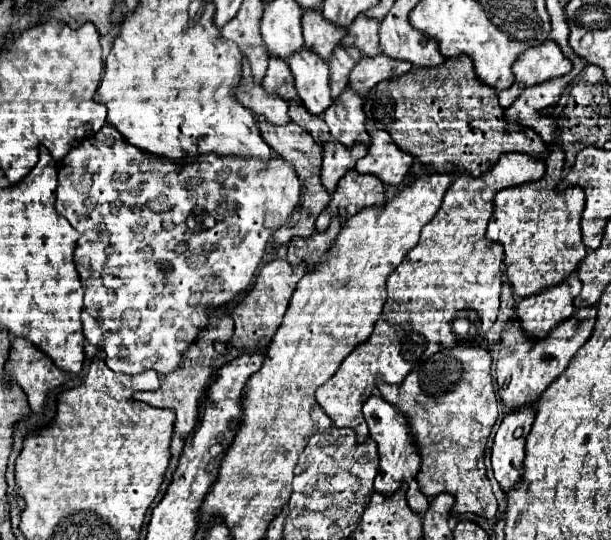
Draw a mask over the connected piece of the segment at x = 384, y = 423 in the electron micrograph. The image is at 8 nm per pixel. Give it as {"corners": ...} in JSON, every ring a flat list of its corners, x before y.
{"corners":[[373,394,363,404,363,416,367,420,371,440,375,440,379,446,379,474,375,478,375,490,383,496,391,496,393,492,397,492,401,488,401,484,407,484,407,502,413,508,413,512,423,516,429,508,429,500,427,500,427,496,423,496,423,492,419,490,419,484,415,480,415,476,419,472,419,454,411,440,403,414,395,406,387,404,381,396]]}

